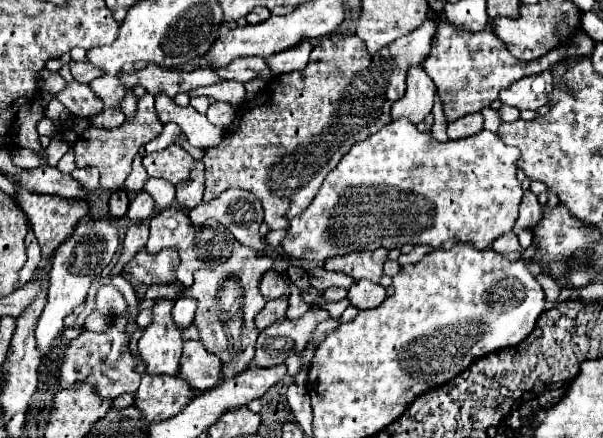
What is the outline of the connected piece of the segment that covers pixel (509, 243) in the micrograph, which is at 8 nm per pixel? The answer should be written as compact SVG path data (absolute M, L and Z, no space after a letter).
M509 232L509 234L505 234L505 236L501 236L501 238L497 238L495 242L493 242L493 246L491 246L495 252L499 252L499 254L509 254L509 252L523 252L523 248L519 246L519 242L517 242L517 236L513 234L513 232Z

